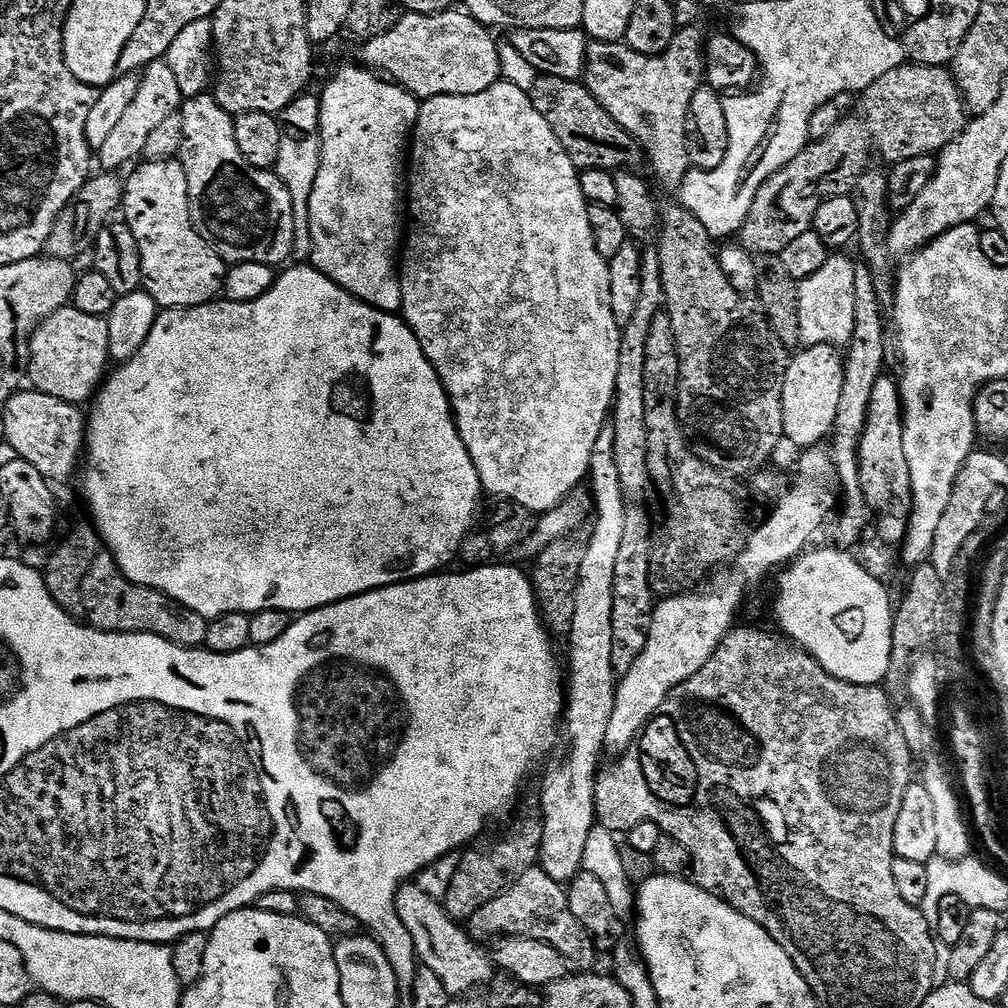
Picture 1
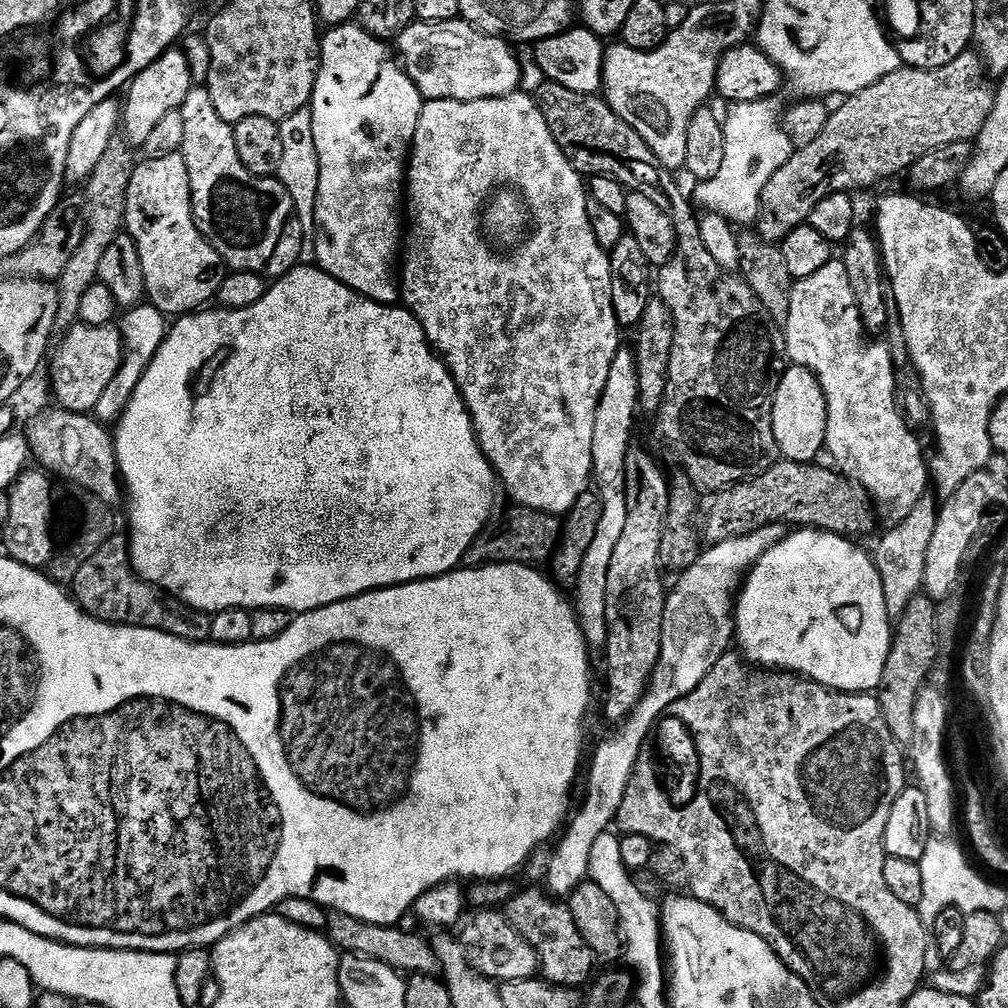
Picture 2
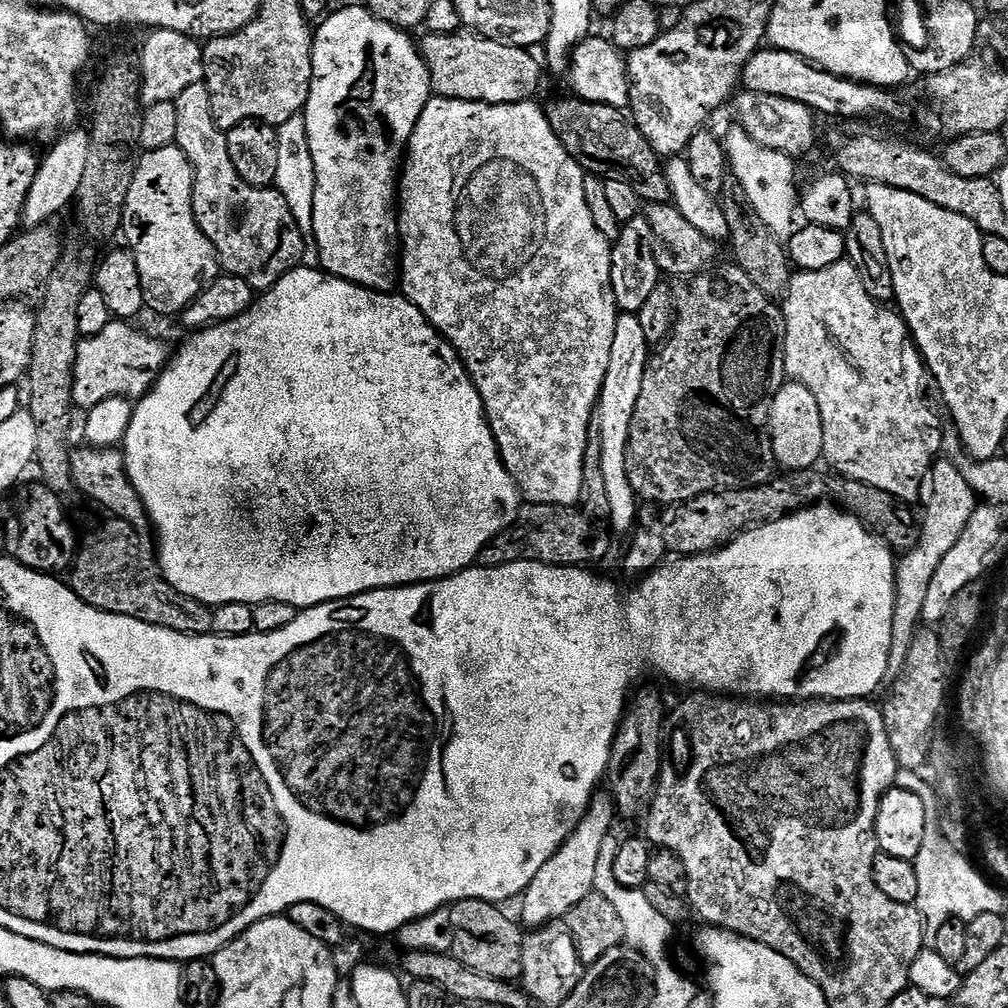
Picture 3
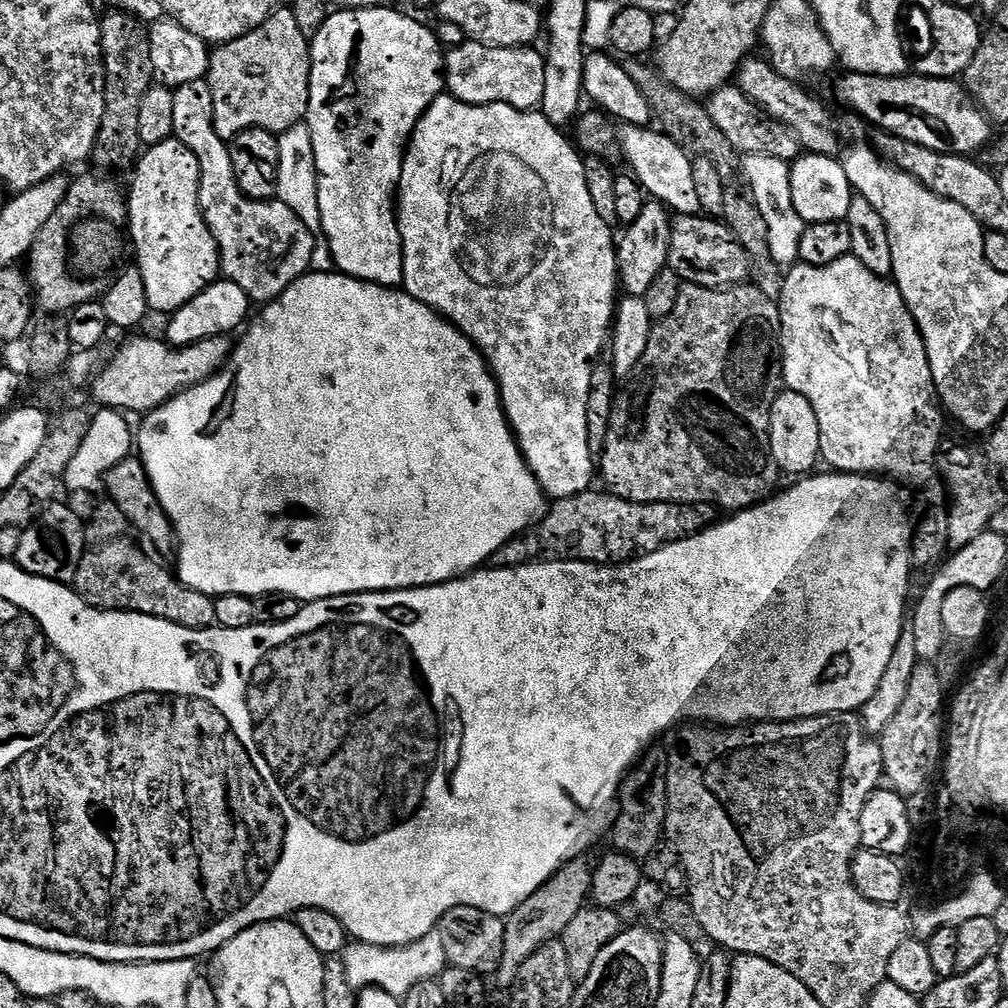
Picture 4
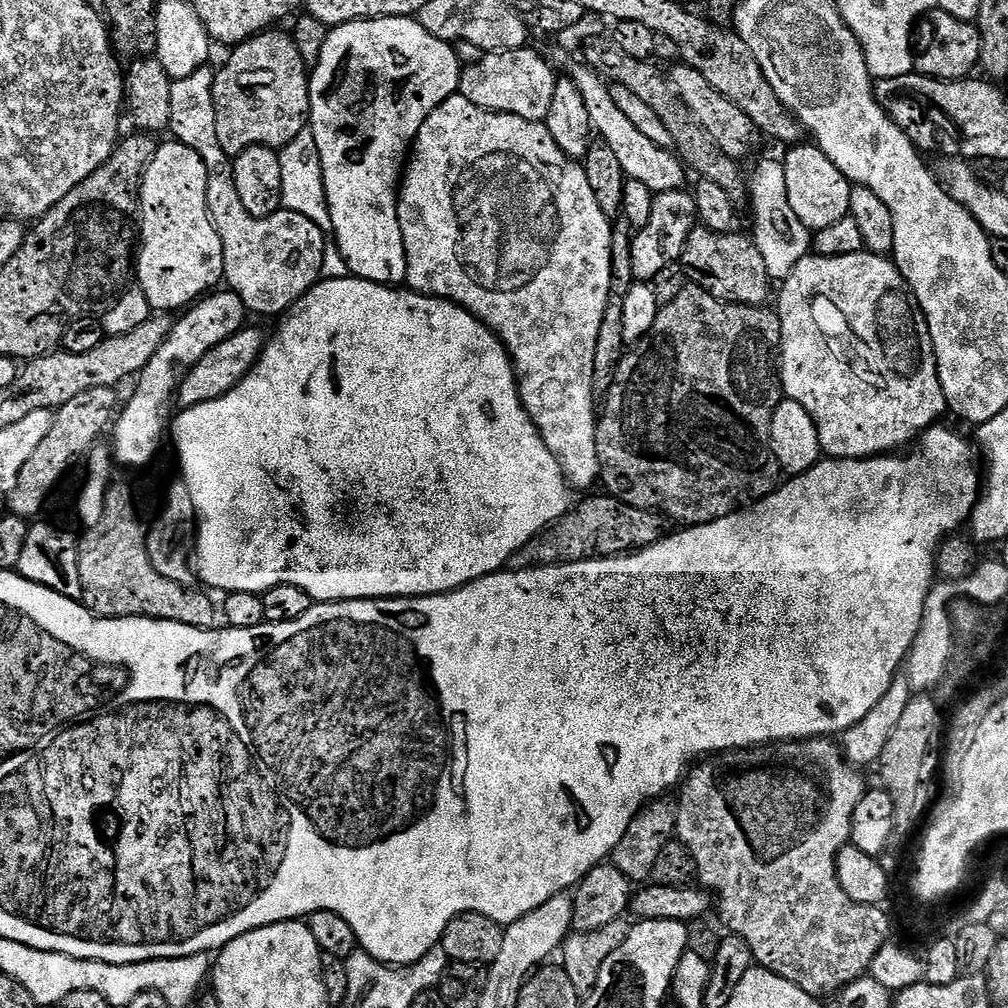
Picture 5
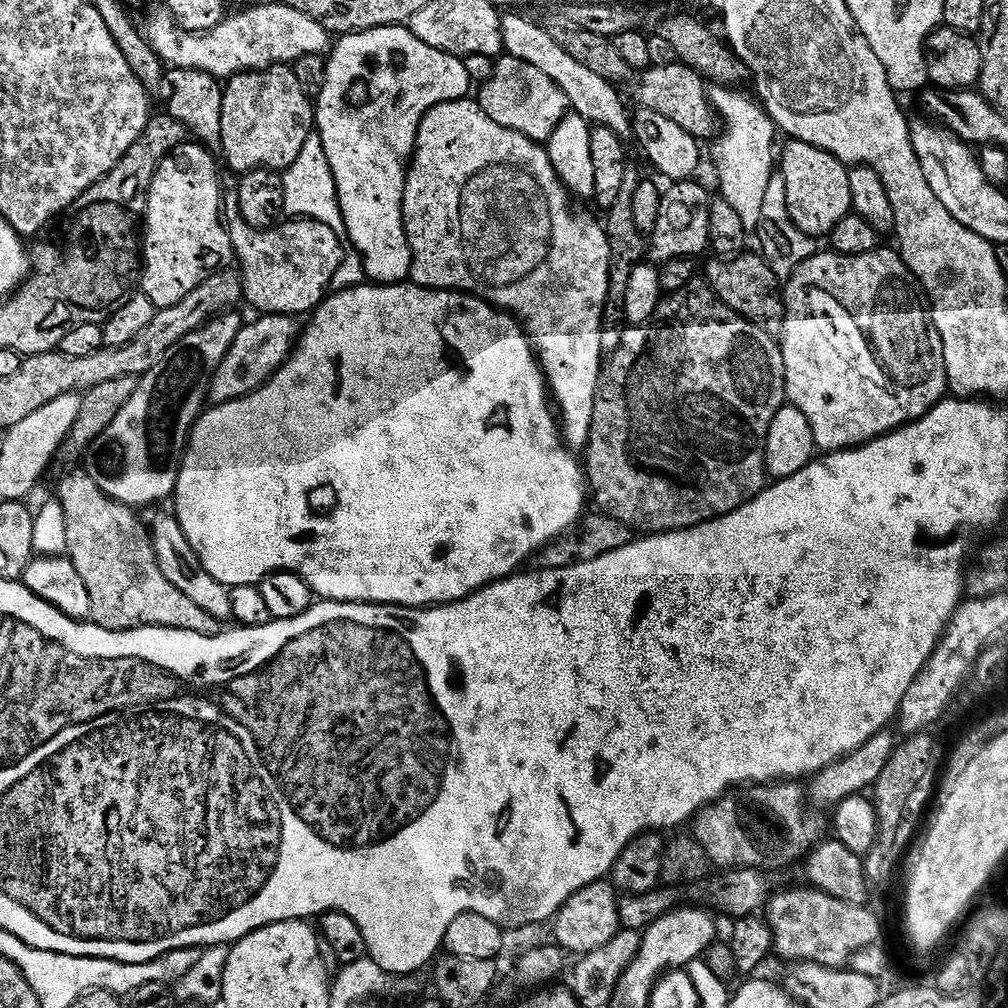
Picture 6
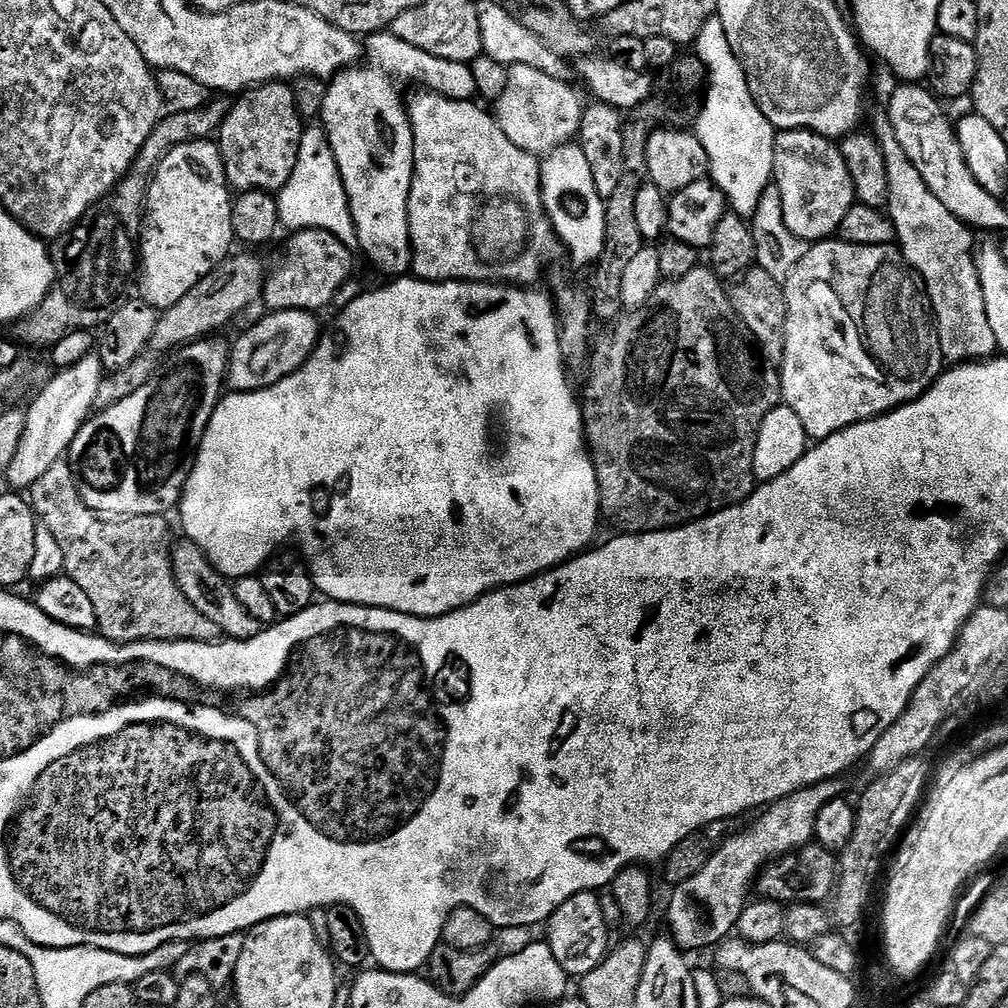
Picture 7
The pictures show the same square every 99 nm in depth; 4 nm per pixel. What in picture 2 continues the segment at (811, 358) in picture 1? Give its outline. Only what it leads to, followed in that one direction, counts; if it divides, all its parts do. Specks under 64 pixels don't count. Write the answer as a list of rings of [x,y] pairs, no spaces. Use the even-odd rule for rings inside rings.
[[[795,366],[785,367],[784,376],[778,382],[778,390],[772,395],[772,425],[774,426],[774,442],[777,453],[785,460],[793,460],[799,464],[811,464],[817,459],[819,452],[826,448],[828,431],[826,430],[826,394],[822,394],[822,386],[814,372]]]

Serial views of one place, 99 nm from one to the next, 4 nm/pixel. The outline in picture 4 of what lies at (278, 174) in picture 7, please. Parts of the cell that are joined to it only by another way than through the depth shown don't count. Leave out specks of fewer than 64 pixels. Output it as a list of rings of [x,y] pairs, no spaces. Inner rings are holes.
[[[291,7],[280,8],[262,26],[211,53],[206,77],[214,98],[214,130],[230,142],[245,128],[281,133],[308,115],[312,49]]]

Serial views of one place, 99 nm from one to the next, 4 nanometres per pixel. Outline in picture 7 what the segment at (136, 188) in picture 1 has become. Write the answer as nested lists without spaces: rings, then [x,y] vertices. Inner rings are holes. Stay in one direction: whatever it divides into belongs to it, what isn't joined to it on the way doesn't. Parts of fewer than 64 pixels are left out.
[[[211,139],[186,142],[162,158],[148,186],[142,235],[138,241],[138,292],[140,288],[139,295],[147,304],[163,310],[182,302],[184,295],[190,294],[190,290],[194,290],[206,274],[210,274],[230,255],[234,245],[233,199],[219,143]]]

